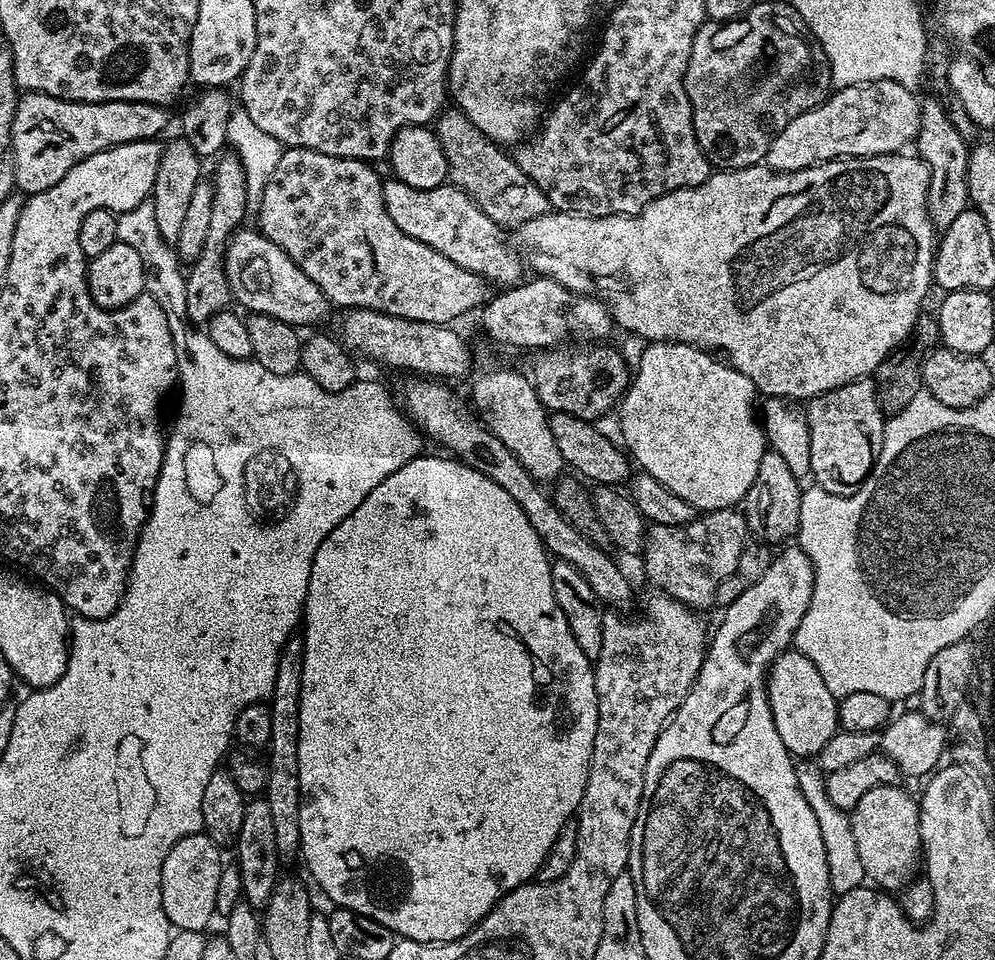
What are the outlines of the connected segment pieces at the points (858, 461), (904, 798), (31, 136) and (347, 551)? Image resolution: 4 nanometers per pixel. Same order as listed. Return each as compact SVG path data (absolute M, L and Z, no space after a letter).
M871 379L855 380L838 390L830 390L821 396L815 396L806 404L810 430L810 476L815 487L826 490L835 496L848 496L859 488L860 483L870 474L876 456L882 450L882 438L886 413L876 396L876 385Z
M901 785L872 787L850 812L865 879L886 892L899 891L913 879L918 852L922 850L919 801L903 788Z
M24 92L17 99L12 123L12 165L16 179L15 187L24 194L50 190L54 182L62 182L62 178L66 178L69 170L78 166L78 162L90 158L90 154L98 154L102 150L126 142L151 141L151 136L158 135L168 124L168 116L164 112L167 111L161 105L146 102L107 100L101 104L79 104L76 100L59 100L41 92Z
M415 456L406 466L394 470L318 546L318 554L314 554L314 566L310 566L310 582L304 599L302 613L302 635L304 638L304 661L302 662L302 694L298 710L298 782L300 783L300 813L298 814L298 830L300 831L299 855L304 856L304 864L316 884L329 896L338 908L349 908L358 914L366 914L374 918L374 922L382 922L397 937L413 940L419 944L441 944L465 936L503 896L515 888L521 888L535 877L538 866L542 866L542 858L554 846L554 838L562 830L564 824L573 819L574 813L582 802L582 794L586 790L588 767L594 746L594 734L598 730L598 694L596 693L596 673L593 661L582 654L578 642L574 642L574 634L570 634L570 626L566 626L566 614L558 610L558 598L554 598L554 582L550 582L552 560L544 543L538 538L534 526L530 526L530 518L522 514L522 506L498 486L485 472L470 467L459 458L444 456Z

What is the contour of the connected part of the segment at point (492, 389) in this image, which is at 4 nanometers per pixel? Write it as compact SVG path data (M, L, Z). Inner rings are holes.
M492 368L489 372L478 372L475 373L477 376L472 384L470 399L476 415L535 480L559 480L566 465L558 445L554 443L554 433L550 431L550 413L538 398L527 375L523 371L515 372L512 368Z

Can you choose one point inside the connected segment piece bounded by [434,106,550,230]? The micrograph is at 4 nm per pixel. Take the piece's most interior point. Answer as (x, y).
(478, 166)

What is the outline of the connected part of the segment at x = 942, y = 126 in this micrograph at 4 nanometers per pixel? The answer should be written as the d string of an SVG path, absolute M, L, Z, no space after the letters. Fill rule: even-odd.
M924 100L920 106L920 130L914 141L915 151L930 170L928 187L928 213L933 229L943 230L969 207L968 198L968 154L970 144L964 141L948 112L936 100Z

